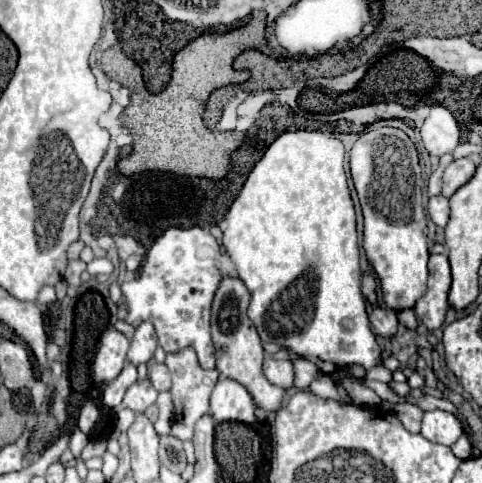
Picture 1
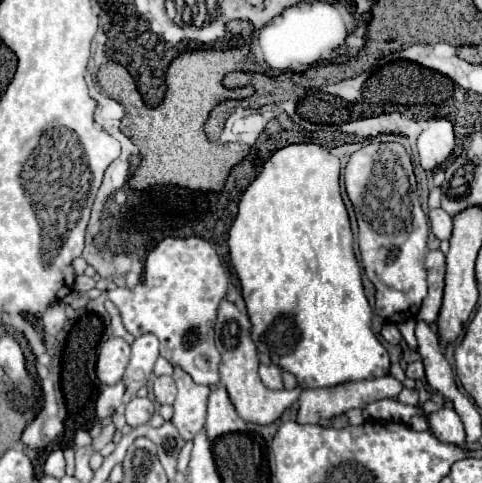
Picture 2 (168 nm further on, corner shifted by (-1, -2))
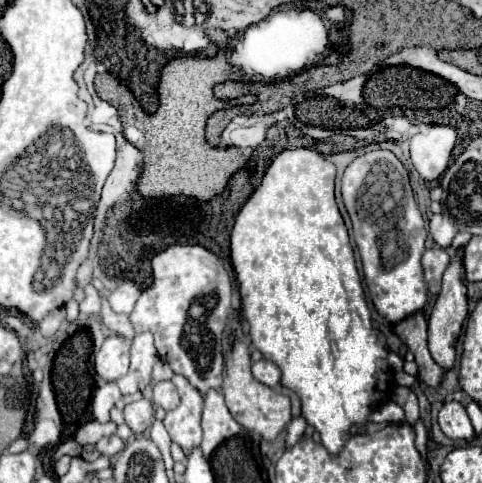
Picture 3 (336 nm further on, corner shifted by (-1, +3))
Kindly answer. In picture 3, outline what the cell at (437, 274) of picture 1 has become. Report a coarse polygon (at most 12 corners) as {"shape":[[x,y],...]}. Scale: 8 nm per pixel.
{"shape":[[441,247],[423,253],[423,271],[431,295],[441,291],[449,253]]}

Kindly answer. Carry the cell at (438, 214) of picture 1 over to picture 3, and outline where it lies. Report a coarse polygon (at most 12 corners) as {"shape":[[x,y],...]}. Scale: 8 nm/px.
{"shape":[[435,213],[429,231],[441,247],[449,247],[455,237],[455,225]]}

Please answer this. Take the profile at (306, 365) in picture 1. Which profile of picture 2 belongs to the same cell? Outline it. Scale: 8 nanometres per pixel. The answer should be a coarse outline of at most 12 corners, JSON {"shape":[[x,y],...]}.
{"shape":[[223,300],[215,342],[235,412],[273,424],[301,388],[269,390],[249,316]]}

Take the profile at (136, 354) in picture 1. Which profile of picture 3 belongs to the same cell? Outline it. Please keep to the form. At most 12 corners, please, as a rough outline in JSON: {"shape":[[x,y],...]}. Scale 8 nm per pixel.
{"shape":[[151,333],[135,335],[121,393],[143,391],[159,355]]}

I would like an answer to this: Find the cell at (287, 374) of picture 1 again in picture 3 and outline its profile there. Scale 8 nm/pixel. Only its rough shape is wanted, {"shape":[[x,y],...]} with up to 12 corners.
{"shape":[[267,359],[253,363],[257,381],[275,389],[281,371]]}

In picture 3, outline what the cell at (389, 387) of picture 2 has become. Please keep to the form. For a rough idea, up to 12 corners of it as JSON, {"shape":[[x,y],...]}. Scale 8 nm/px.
{"shape":[[303,415],[293,417],[285,445],[295,445],[305,431]]}

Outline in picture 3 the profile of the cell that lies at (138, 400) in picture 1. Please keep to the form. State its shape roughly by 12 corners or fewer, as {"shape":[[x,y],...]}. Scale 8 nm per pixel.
{"shape":[[133,401],[123,409],[125,423],[141,435],[153,421],[153,403]]}

